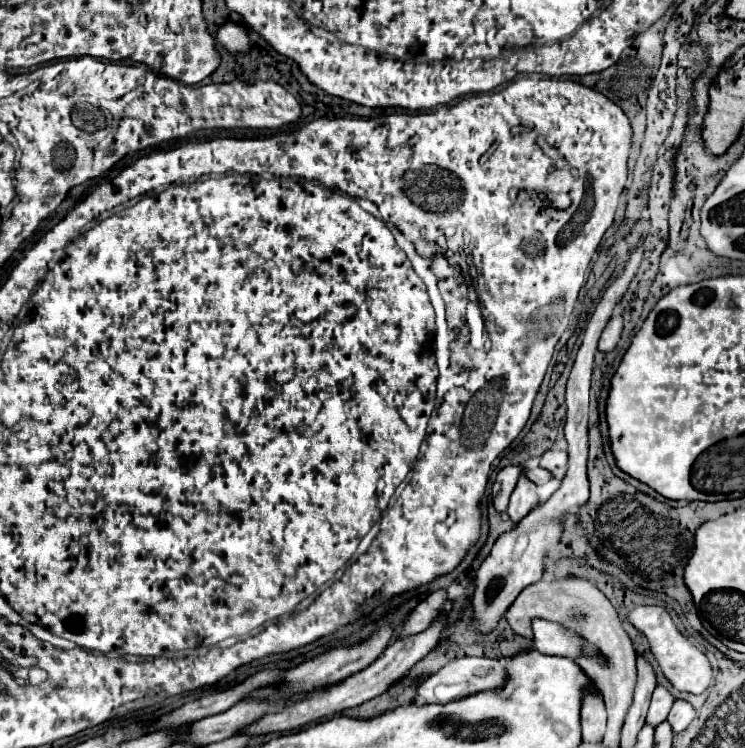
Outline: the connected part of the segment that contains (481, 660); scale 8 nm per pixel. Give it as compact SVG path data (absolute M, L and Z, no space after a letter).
M460 657L450 663L446 663L440 671L428 675L422 679L422 683L416 687L416 699L420 703L450 703L480 691L492 691L500 689L504 685L504 667L498 659L486 659L486 657Z

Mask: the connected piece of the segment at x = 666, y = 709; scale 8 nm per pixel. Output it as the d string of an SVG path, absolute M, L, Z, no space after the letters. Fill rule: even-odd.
M658 685L658 687L654 689L652 701L650 701L650 709L648 709L648 715L646 715L646 723L652 725L652 727L660 725L660 723L668 717L672 703L674 703L672 695L670 695L664 687Z

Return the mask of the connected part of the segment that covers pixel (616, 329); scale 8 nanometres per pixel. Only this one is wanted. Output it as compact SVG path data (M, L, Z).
M614 315L602 331L602 337L598 341L598 349L600 351L612 351L620 339L620 333L622 333L622 317Z

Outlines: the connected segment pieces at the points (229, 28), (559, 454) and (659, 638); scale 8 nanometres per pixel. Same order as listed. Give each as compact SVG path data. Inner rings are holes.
M224 23L218 33L216 33L218 43L222 43L226 49L230 49L232 53L246 53L250 49L250 39L248 39L248 31L244 25L236 25L236 23Z
M548 449L542 457L540 457L540 465L552 465L552 477L562 481L566 475L566 467L568 467L568 453L560 451L560 449Z
M646 605L646 607L636 607L628 613L628 621L630 625L634 625L646 639L650 645L650 651L654 653L654 657L658 659L658 665L664 673L664 677L672 683L674 689L678 689L680 693L694 693L700 695L712 681L712 667L710 661L704 653L700 653L672 623L670 615L666 613L664 607L654 607L654 605Z

